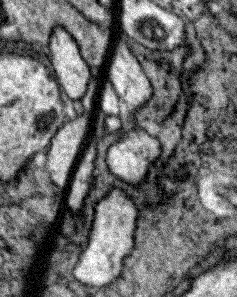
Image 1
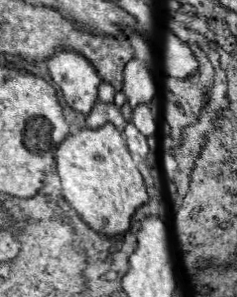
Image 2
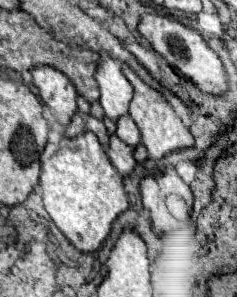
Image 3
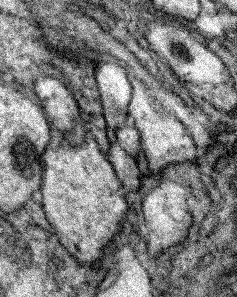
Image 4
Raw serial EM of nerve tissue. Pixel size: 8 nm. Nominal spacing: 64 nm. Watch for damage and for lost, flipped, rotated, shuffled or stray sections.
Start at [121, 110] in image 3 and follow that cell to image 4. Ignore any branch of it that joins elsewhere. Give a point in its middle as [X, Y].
[113, 82]

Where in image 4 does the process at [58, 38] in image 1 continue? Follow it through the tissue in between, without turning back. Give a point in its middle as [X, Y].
[62, 111]

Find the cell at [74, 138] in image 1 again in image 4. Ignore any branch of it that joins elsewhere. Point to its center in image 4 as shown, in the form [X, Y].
[83, 200]

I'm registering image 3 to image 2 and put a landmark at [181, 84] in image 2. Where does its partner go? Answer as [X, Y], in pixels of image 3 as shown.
[203, 82]

